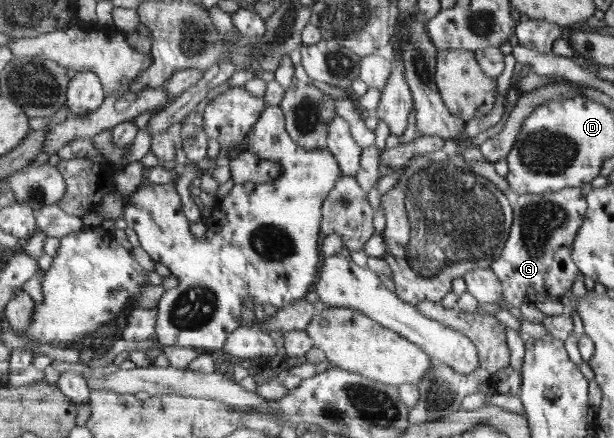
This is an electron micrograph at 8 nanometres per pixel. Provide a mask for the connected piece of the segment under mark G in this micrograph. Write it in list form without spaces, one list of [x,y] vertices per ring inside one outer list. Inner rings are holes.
[[[564,188],[556,192],[543,194],[519,194],[512,202],[514,207],[513,226],[502,257],[496,259],[492,269],[498,274],[504,285],[504,299],[500,303],[520,307],[522,303],[535,301],[560,300],[578,276],[583,275],[573,258],[573,247],[576,236],[584,224],[588,200],[581,188]]]

